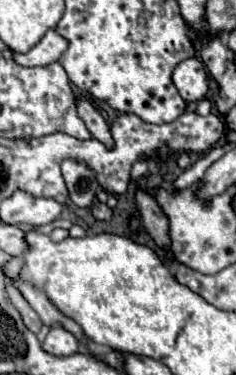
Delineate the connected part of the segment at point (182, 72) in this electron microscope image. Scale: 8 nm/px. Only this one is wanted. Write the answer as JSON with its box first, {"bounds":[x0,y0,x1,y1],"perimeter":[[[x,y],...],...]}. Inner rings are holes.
{"bounds":[173,58,207,104],"perimeter":[[[187,58],[173,70],[173,84],[177,86],[181,98],[191,104],[205,98],[207,86],[207,72],[199,58]]]}

